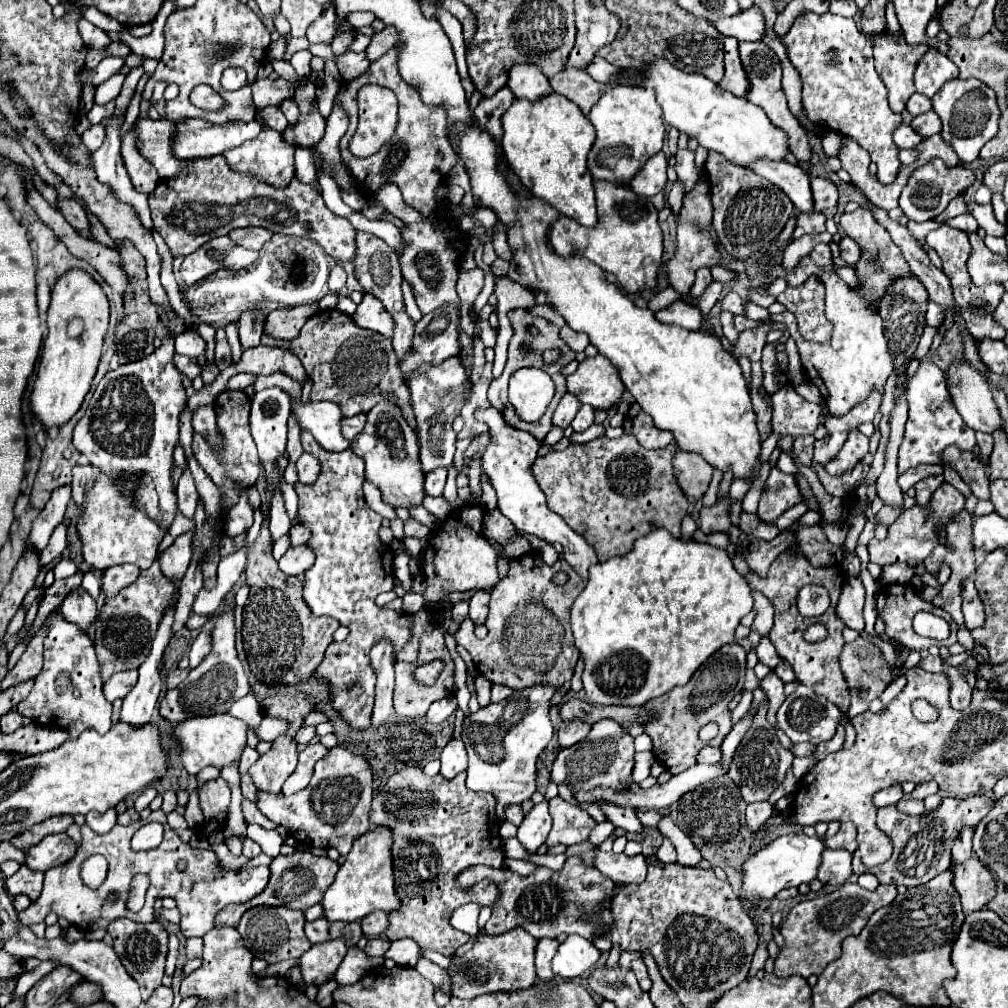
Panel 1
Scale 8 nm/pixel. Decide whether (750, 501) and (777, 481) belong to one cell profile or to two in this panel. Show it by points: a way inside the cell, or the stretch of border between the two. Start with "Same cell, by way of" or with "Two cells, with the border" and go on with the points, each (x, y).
Two cells, with the border (757, 514), (766, 479), (770, 475), (770, 469), (773, 468)

